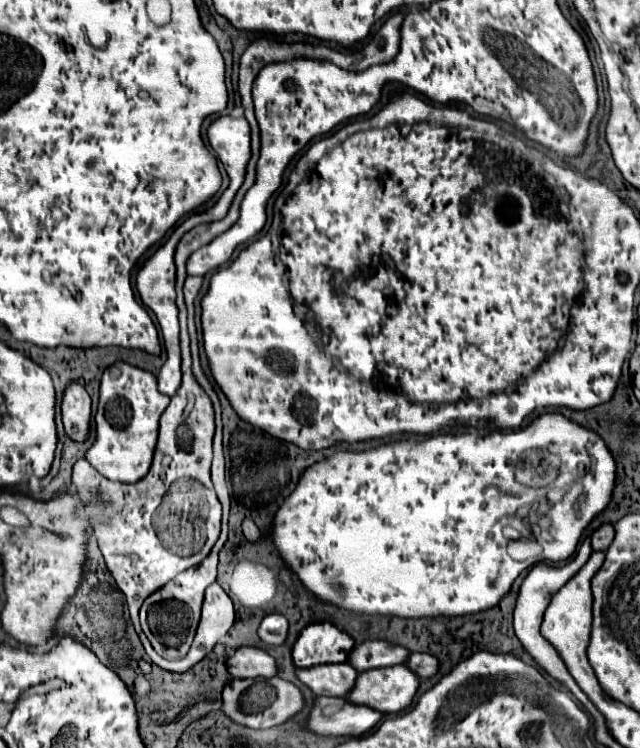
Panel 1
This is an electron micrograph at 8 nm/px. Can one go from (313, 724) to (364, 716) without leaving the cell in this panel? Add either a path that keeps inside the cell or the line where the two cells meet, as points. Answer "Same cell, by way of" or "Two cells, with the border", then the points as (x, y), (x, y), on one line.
Same cell, by way of (339, 724)

